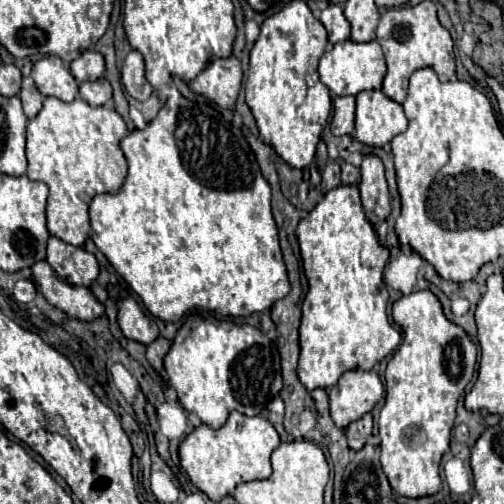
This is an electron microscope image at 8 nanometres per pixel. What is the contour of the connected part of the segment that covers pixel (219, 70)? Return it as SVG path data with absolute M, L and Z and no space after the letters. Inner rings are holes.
M236 56L212 60L192 82L190 90L214 100L222 108L232 108L240 86L242 86L242 66Z

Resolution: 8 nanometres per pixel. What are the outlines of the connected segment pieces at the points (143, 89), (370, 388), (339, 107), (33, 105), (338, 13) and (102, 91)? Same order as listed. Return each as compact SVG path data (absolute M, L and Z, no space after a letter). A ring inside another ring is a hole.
M132 50L122 66L122 84L126 88L126 92L136 98L136 100L148 100L148 96L152 94L152 86L148 84L148 80L144 78L144 60L142 54Z
M352 370L344 372L336 386L328 388L330 416L338 428L360 420L382 398L384 386L376 372Z
M354 96L334 98L334 114L330 122L330 130L334 136L344 136L354 132L354 110L356 110Z
M24 78L22 80L22 90L20 90L20 100L22 100L22 108L24 108L24 114L28 118L34 118L34 114L38 114L38 110L42 108L42 102L44 102L44 96L40 94L40 90L34 86L34 80L32 78Z
M330 4L326 10L320 14L320 22L324 24L328 32L328 42L338 44L350 38L350 24L344 18L344 12L338 4Z
M98 78L94 82L82 82L78 94L90 106L104 106L112 100L112 86L106 78Z

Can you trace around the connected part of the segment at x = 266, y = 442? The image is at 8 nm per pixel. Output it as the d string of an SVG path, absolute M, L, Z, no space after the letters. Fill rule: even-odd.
M236 410L230 412L226 424L218 430L200 424L180 442L180 466L190 476L190 482L218 502L234 492L234 486L250 480L264 480L272 474L270 454L280 444L280 436L274 426L262 416L244 416Z

